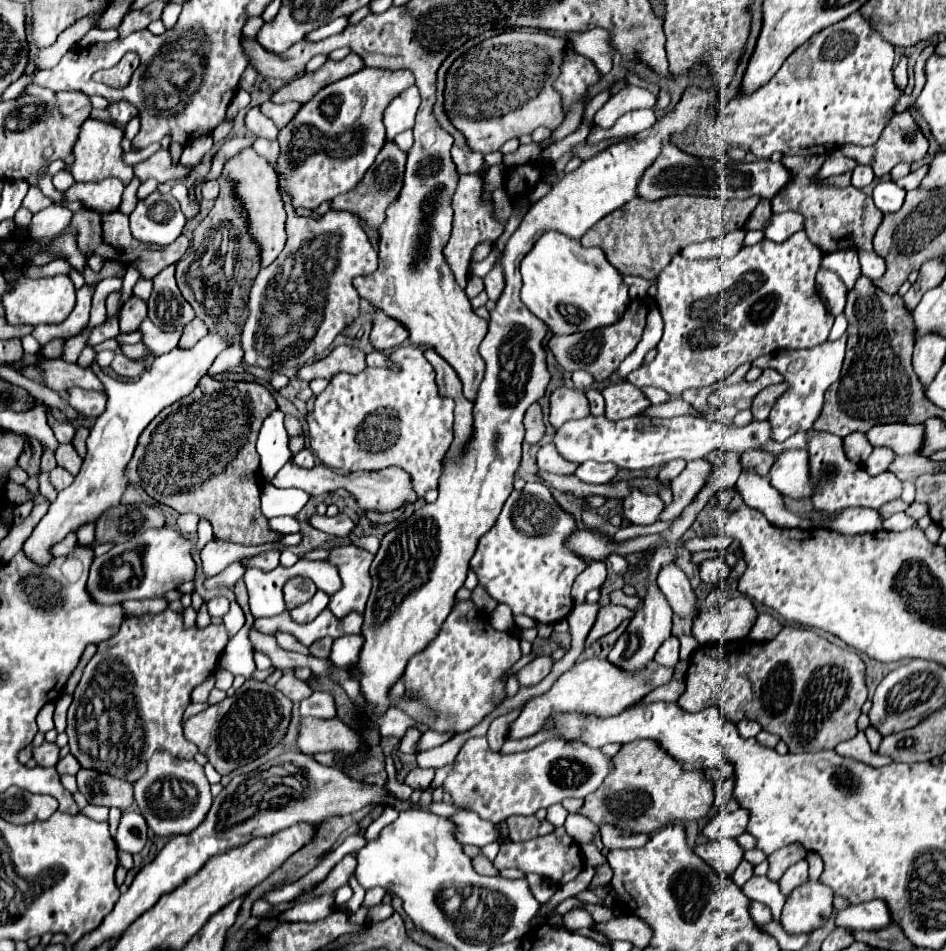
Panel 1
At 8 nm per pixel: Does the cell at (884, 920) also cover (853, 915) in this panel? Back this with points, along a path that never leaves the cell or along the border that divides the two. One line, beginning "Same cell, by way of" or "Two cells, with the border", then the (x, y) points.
Same cell, by way of (868, 920)

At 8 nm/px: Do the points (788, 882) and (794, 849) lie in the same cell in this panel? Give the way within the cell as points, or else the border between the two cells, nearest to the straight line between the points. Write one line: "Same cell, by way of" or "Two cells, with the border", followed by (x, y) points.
Two cells, with the border (778, 883), (779, 880), (783, 877), (783, 874), (785, 874), (785, 872), (793, 864), (796, 864), (797, 862), (800, 862), (801, 860), (805, 859)

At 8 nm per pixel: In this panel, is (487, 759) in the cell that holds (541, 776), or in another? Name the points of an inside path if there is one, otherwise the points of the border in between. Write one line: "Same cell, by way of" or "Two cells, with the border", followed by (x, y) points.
Same cell, by way of (516, 768)

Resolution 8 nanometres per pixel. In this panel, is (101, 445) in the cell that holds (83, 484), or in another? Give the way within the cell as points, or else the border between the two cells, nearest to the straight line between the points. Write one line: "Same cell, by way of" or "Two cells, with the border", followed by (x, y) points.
Same cell, by way of (94, 464)

